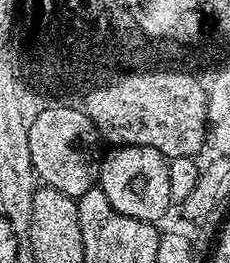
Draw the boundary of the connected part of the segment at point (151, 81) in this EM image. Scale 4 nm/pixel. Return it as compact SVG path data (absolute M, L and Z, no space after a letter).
M150 72L139 78L127 79L124 74L114 78L113 83L99 85L89 90L83 97L82 110L90 117L101 140L122 147L149 147L158 149L165 159L178 157L196 157L199 151L206 147L209 138L209 121L204 115L207 105L207 95L202 95L200 86L192 79L184 78L181 74L166 75L160 72Z

